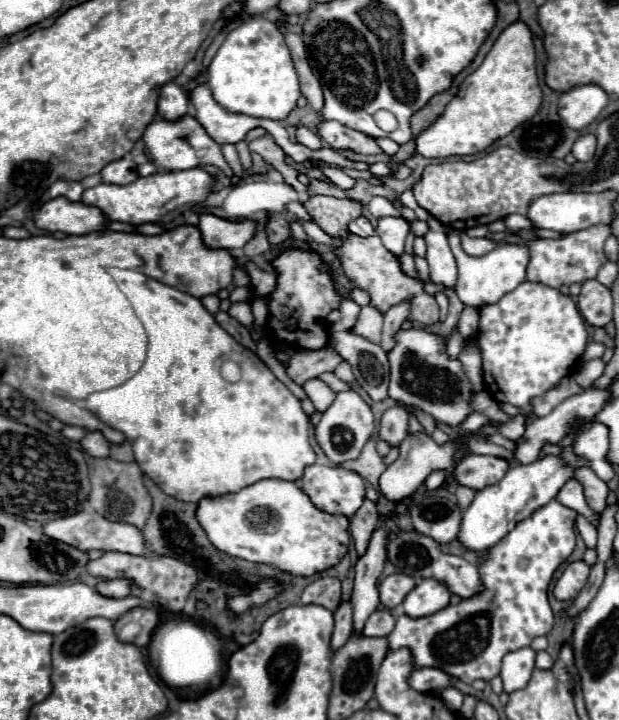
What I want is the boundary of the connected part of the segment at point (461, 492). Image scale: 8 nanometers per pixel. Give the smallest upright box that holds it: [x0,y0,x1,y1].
[455,486,475,510]

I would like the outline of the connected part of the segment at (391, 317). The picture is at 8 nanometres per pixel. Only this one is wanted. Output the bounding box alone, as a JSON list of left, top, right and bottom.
[381,300,411,352]

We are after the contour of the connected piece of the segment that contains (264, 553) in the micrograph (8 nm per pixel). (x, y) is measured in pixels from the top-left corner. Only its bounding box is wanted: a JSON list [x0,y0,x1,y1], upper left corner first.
[197,478,347,576]

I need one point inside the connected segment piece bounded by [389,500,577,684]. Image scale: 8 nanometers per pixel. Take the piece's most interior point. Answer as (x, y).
(513, 609)

